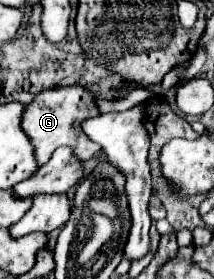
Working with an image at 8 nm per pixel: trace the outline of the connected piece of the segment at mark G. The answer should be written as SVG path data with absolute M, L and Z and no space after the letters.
M57 86L57 88L41 90L33 98L33 102L29 102L25 106L23 120L21 120L21 128L31 138L29 142L33 142L37 164L39 166L45 164L51 158L53 150L59 148L59 146L69 146L73 150L75 158L79 158L79 160L91 160L93 154L101 150L101 146L91 142L81 132L81 122L85 118L93 118L97 114L99 114L99 108L95 106L93 94L83 86Z

